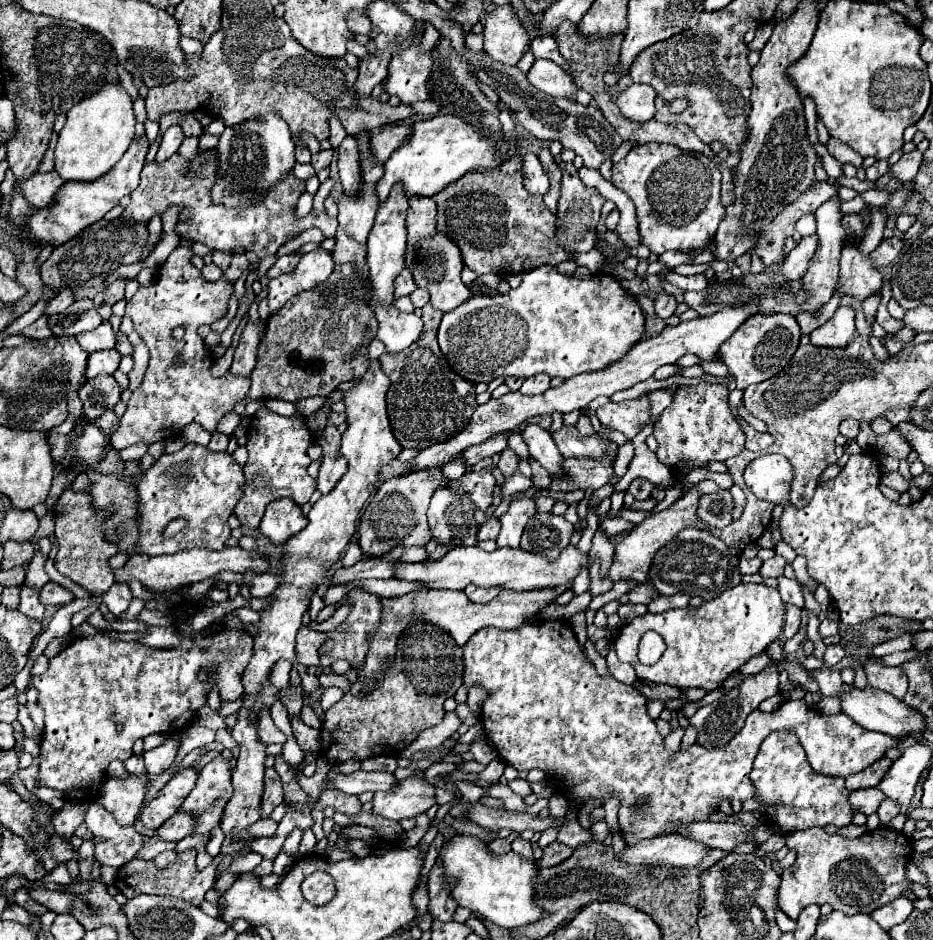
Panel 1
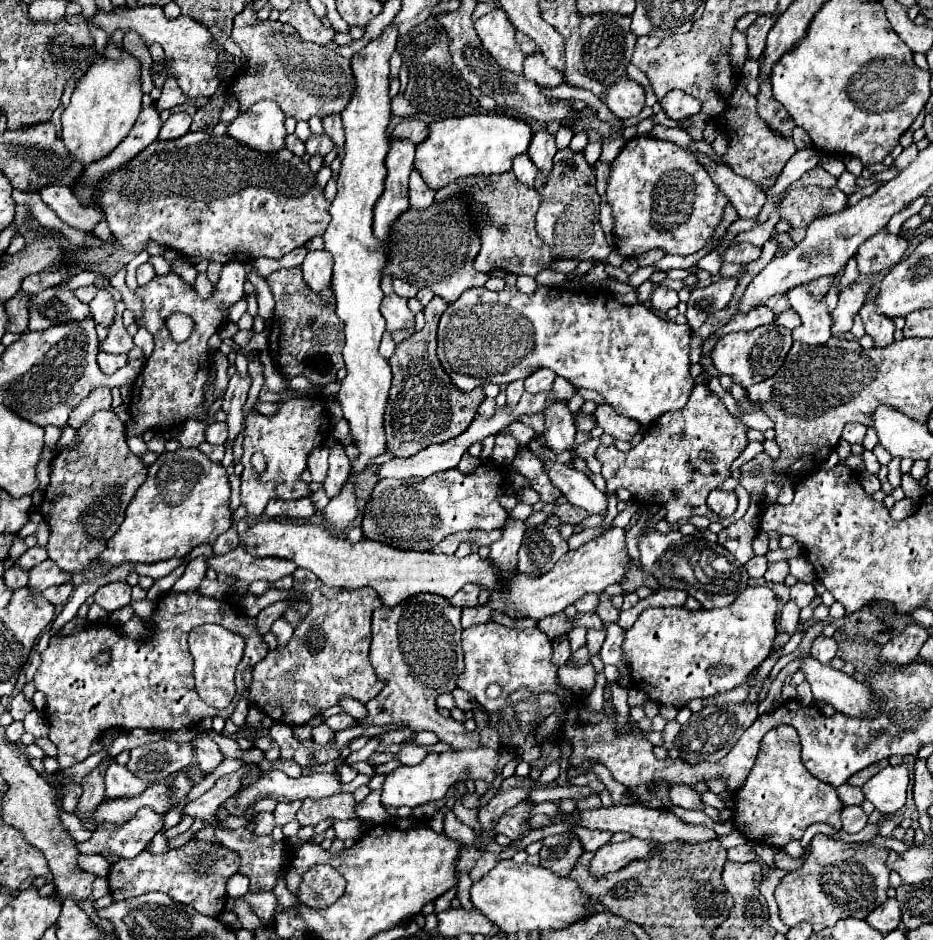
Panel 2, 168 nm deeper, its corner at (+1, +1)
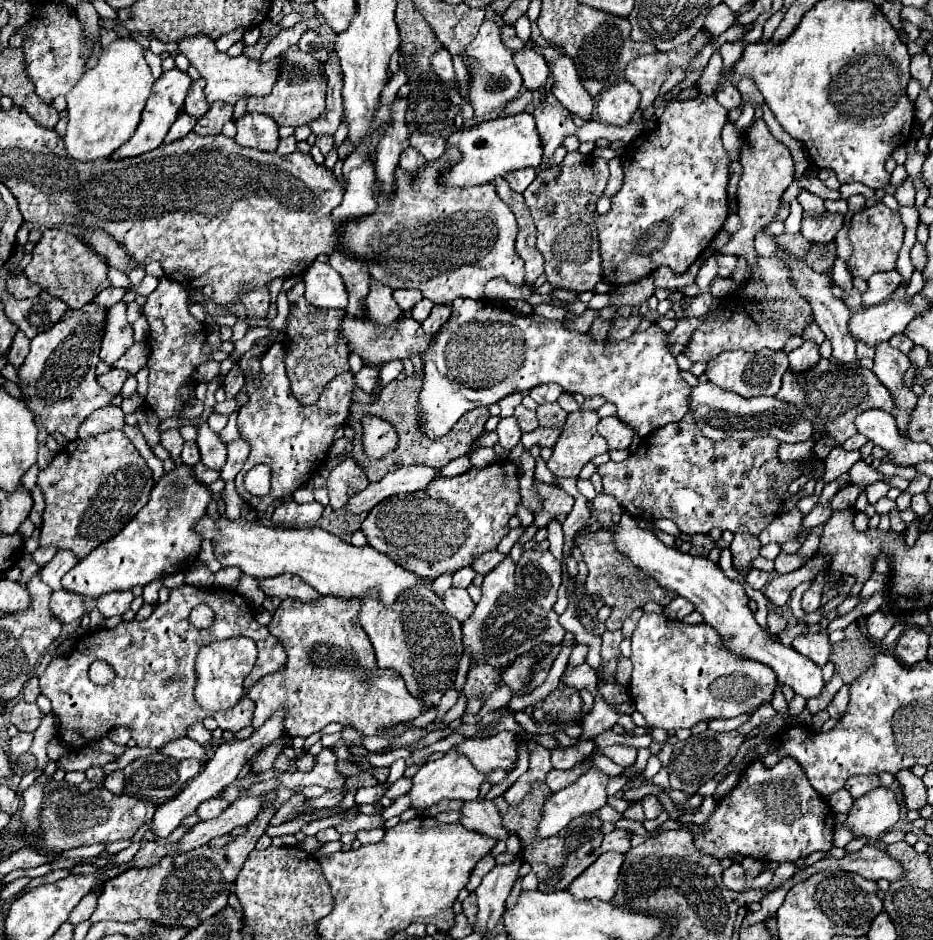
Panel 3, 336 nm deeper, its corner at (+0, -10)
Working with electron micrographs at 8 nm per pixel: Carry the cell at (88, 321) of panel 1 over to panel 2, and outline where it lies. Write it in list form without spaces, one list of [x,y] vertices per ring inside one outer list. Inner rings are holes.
[[[51,288],[31,296],[29,330],[47,330],[51,326],[81,322],[85,318],[91,318],[89,306],[73,292]]]

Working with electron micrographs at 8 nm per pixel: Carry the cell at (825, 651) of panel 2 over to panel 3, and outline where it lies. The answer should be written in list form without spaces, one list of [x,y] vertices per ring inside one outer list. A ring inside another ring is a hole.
[[[822,631],[822,633],[808,633],[808,635],[798,635],[794,637],[792,649],[796,649],[800,655],[812,659],[816,665],[824,665],[828,661],[828,655],[830,655],[830,643],[828,643],[828,633]]]

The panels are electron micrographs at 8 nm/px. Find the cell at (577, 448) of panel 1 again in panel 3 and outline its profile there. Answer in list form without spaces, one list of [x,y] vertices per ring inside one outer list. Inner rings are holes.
[[[558,403],[538,405],[536,415],[538,415],[538,423],[542,427],[560,427],[566,421],[566,413],[564,413],[564,409],[560,409]]]

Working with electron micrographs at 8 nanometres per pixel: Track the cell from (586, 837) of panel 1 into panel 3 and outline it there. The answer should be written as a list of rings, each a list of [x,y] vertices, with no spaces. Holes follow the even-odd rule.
[[[614,829],[608,833],[602,841],[602,851],[616,851],[616,853],[626,853],[630,849],[630,837],[624,829]]]

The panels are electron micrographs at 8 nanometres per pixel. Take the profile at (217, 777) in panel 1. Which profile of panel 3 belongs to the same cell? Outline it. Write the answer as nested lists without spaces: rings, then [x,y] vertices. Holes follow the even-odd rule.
[[[190,737],[168,741],[168,745],[160,747],[160,753],[174,759],[204,759],[206,757],[206,749],[198,745],[196,741],[192,741]]]

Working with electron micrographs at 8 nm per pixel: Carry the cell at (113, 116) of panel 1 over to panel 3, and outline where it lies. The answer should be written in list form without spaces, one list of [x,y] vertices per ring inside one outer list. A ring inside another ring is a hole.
[[[118,37],[108,47],[104,47],[98,57],[98,63],[82,75],[82,79],[72,87],[72,91],[66,97],[68,129],[64,135],[64,145],[68,155],[78,161],[94,161],[94,159],[110,157],[120,145],[124,145],[134,135],[152,85],[154,85],[154,77],[144,59],[144,47],[140,43],[136,43],[132,37]]]

